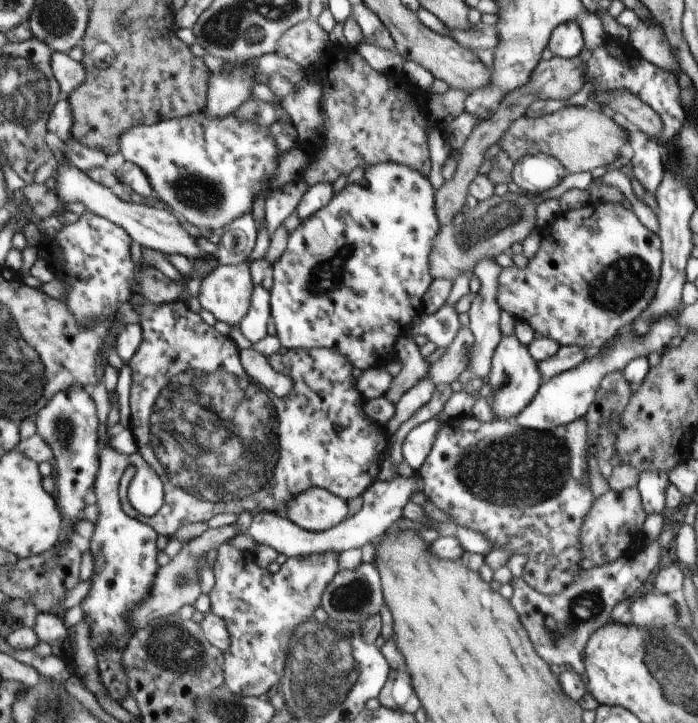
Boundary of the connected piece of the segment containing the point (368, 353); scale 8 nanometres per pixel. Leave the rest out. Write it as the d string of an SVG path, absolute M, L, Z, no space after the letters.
M377 163L365 169L364 178L366 186L356 183L345 183L344 187L337 193L333 193L329 202L300 221L299 226L288 233L285 250L281 256L272 264L272 286L269 295L270 316L276 330L277 340L281 346L289 350L307 350L312 348L330 348L346 356L350 364L357 370L367 370L371 366L378 366L383 358L393 360L393 342L399 341L397 336L407 332L407 326L411 324L413 316L417 314L415 306L409 300L418 300L419 314L421 314L421 296L425 294L427 286L431 284L429 276L428 256L432 252L432 240L439 232L439 223L436 217L435 194L436 189L432 187L428 176L402 165L401 163Z

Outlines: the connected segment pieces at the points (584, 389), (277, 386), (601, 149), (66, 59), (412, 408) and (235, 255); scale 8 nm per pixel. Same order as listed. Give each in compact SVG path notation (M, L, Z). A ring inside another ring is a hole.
M679 310L670 313L669 317L654 321L650 332L646 335L637 335L628 327L621 327L613 336L614 342L611 345L605 344L597 350L590 350L582 363L552 376L549 380L543 380L531 402L513 418L513 422L521 428L543 432L565 426L575 419L581 419L587 414L588 407L595 401L600 380L605 375L613 371L623 371L633 359L638 356L645 357L653 350L661 354L678 340L678 325L676 324L678 312Z
M253 347L239 350L238 358L248 379L261 388L263 395L279 398L288 396L292 387L291 379L287 375L275 372L267 358Z
M594 105L564 106L536 118L523 115L515 119L498 140L501 150L485 175L493 184L509 184L512 168L522 156L543 153L552 156L568 173L585 172L607 166L619 157L619 148L628 142L626 130L611 119L611 113Z
M54 52L52 69L66 97L85 83L88 75L83 68L83 63L77 62L70 53Z
M428 377L421 378L406 390L395 403L394 416L386 422L385 427L389 428L389 434L392 435L399 425L409 419L421 406L426 404L431 395L435 384Z
M245 213L220 228L220 240L213 255L217 266L243 263L255 244L255 224L251 214Z

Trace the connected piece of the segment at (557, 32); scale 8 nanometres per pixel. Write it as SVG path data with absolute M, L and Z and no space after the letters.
M575 21L561 23L552 31L548 49L559 58L571 58L580 54L584 48L582 32Z

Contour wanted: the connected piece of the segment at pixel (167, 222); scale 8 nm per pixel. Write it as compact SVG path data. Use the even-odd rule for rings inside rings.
M68 164L56 165L53 177L56 178L58 186L55 189L58 190L60 197L65 202L71 202L71 204L81 202L86 206L87 211L121 225L129 233L131 242L137 242L140 247L155 249L164 255L181 254L189 261L195 261L202 256L203 253L198 249L196 238L190 237L180 225L180 220L173 217L168 210L141 204L135 198L124 202L117 194L113 193L113 190L95 182L85 171Z

